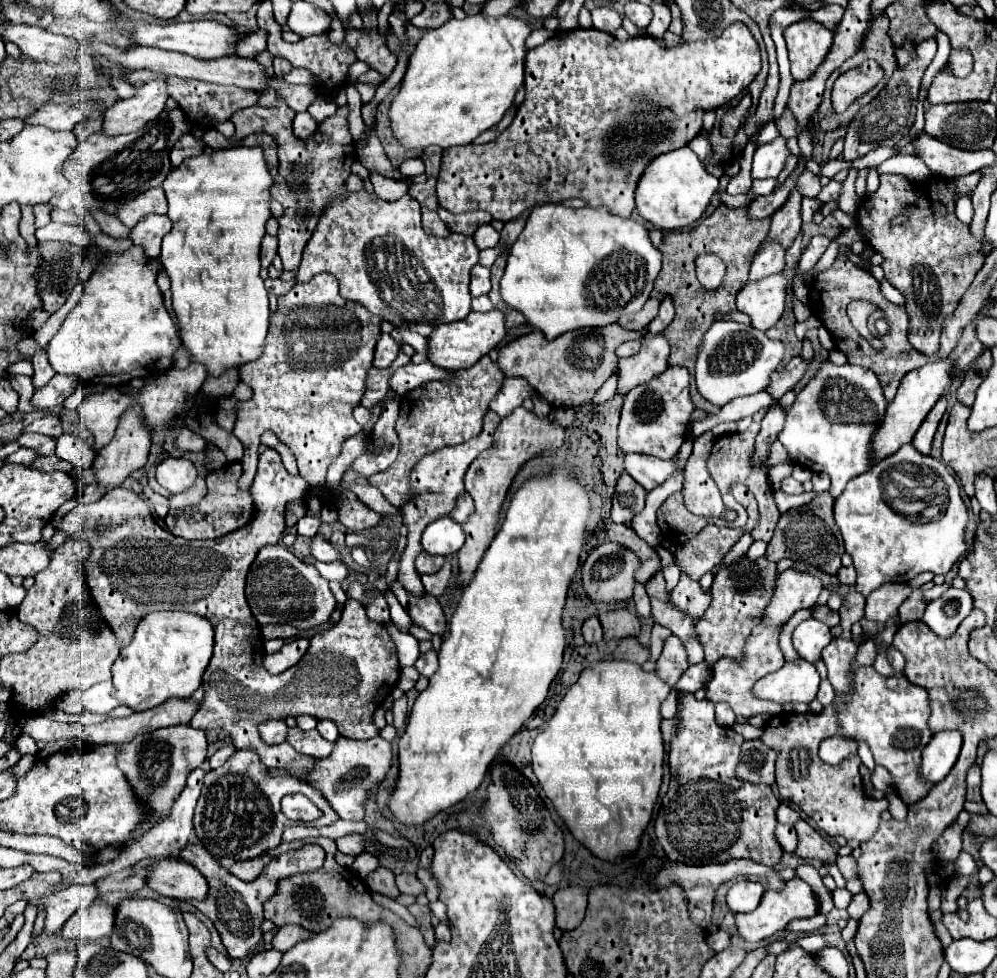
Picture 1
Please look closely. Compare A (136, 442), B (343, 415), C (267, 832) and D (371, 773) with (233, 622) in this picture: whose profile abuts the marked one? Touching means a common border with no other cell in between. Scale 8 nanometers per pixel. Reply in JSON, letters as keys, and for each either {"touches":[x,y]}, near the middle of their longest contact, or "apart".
{"A":{"touches":[116,487]},"B":{"touches":[256,471]},"C":{"touches":[256,752]},"D":{"touches":[359,739]}}

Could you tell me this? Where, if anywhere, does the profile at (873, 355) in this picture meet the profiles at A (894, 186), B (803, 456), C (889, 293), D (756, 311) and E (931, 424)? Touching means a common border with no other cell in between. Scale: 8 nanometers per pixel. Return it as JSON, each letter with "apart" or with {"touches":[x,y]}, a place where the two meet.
{"A":{"touches":[907,335]},"B":{"touches":[874,374]},"C":{"touches":[886,298]},"D":"apart","E":"apart"}

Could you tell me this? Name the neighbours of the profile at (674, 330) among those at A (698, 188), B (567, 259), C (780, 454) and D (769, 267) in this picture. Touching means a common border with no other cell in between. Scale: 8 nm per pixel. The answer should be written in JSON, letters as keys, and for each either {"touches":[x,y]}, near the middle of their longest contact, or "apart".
{"A":{"touches":[676,230]},"B":{"touches":[661,266]},"C":"apart","D":{"touches":[751,260]}}

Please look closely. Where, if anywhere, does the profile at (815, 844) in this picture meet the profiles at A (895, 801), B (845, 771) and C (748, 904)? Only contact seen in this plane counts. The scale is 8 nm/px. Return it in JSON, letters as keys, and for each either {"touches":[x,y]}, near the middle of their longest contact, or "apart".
{"A":"apart","B":{"touches":[823,833]},"C":"apart"}

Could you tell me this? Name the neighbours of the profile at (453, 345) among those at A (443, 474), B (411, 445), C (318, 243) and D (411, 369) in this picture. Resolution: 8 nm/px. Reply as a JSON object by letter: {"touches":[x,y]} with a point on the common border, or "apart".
{"A":"apart","B":{"touches":[470,366]},"C":{"touches":[448,322]},"D":{"touches":[437,366]}}

